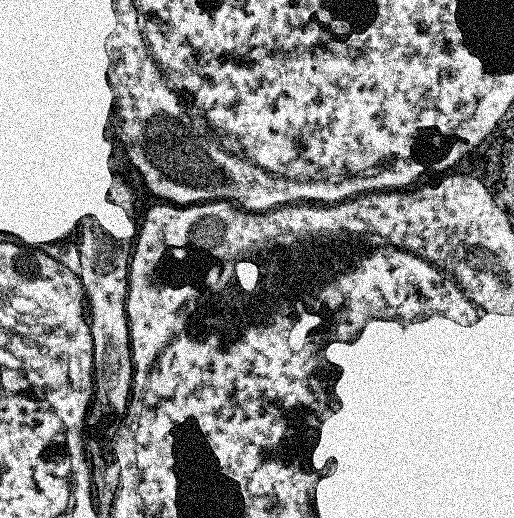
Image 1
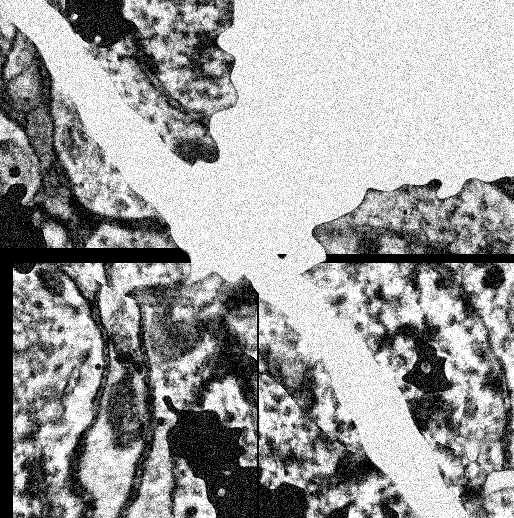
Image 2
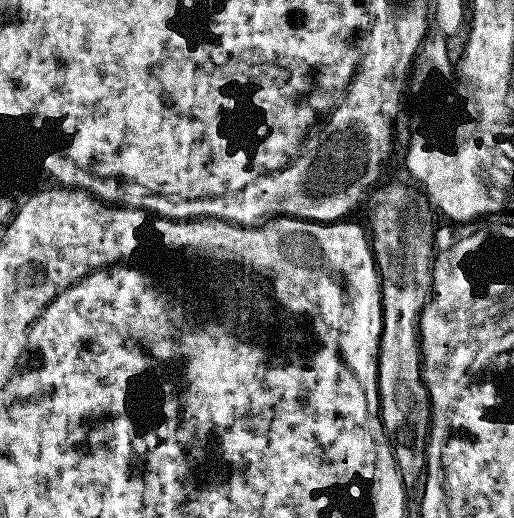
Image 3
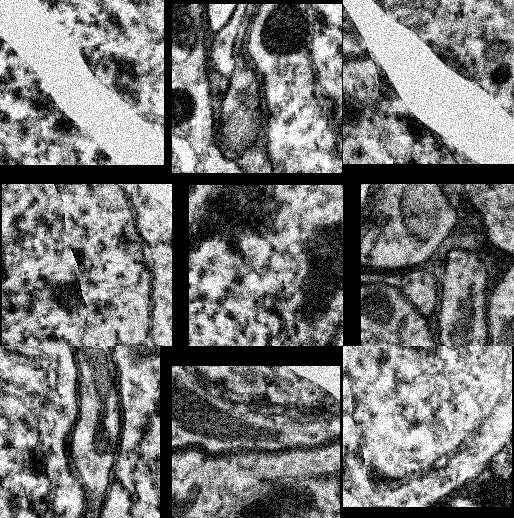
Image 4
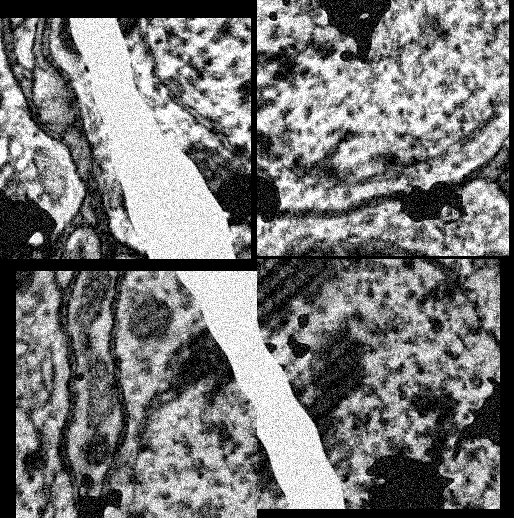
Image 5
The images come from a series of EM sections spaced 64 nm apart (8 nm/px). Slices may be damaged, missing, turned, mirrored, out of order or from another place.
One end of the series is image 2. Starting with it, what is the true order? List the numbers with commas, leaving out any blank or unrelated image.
2, 4, 5, 1, 3

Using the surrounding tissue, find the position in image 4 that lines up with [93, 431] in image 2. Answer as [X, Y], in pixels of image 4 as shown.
[79, 424]

